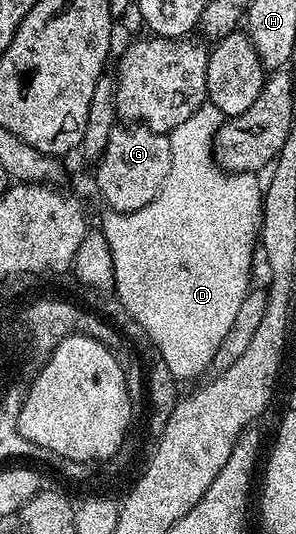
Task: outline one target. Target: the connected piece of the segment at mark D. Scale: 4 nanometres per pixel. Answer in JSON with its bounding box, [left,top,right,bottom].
[101,103,263,379]

